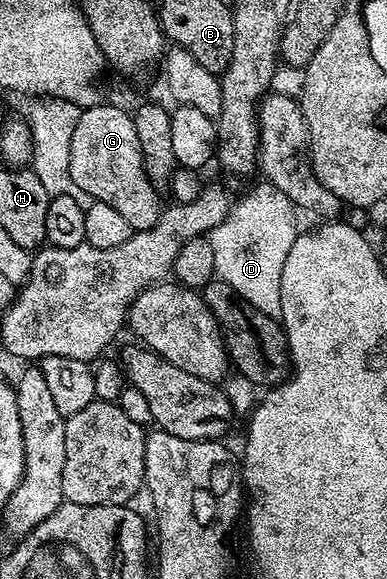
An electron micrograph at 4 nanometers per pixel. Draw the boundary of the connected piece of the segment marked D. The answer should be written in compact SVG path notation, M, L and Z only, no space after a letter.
M260 183L240 202L232 204L227 218L209 234L216 278L229 283L257 311L276 319L281 318L281 271L285 271L285 258L297 236L295 216L296 207L285 191Z

